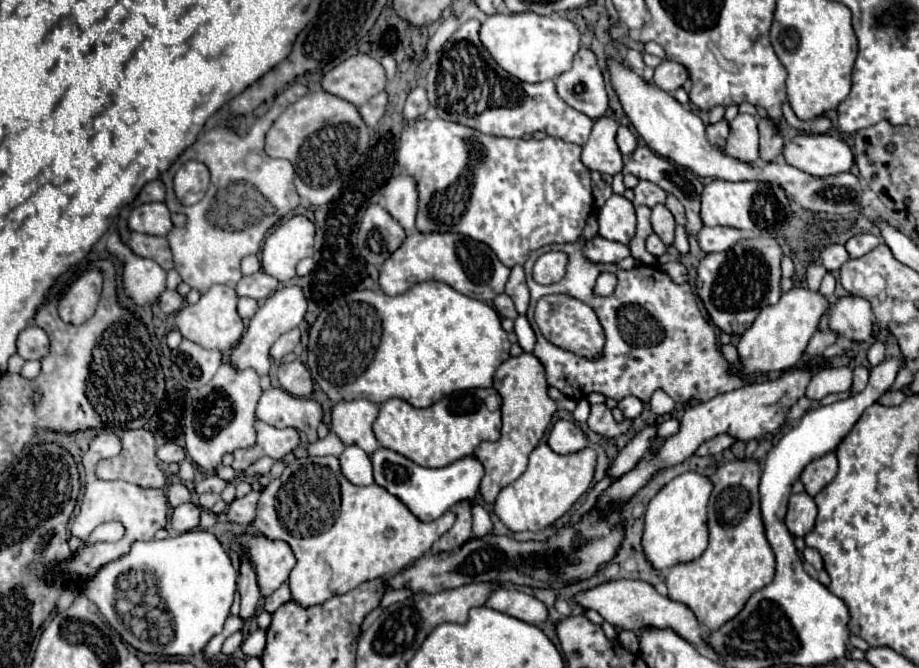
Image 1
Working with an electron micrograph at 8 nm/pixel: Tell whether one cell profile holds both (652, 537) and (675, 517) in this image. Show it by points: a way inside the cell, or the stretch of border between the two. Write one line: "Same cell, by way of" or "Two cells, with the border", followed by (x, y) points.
Same cell, by way of (661, 524)

